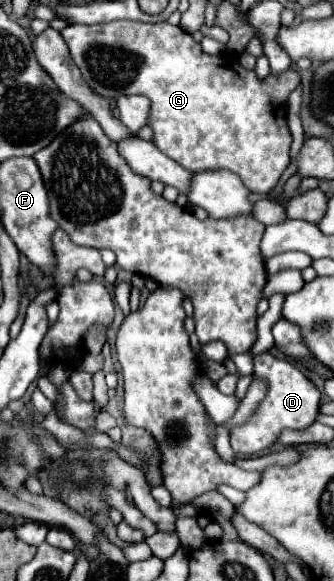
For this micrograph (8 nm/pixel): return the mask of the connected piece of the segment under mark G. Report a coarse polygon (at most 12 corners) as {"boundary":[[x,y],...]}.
{"boundary":[[169,23],[67,25],[97,95],[145,95],[187,171],[267,195],[295,69],[259,81]]}

